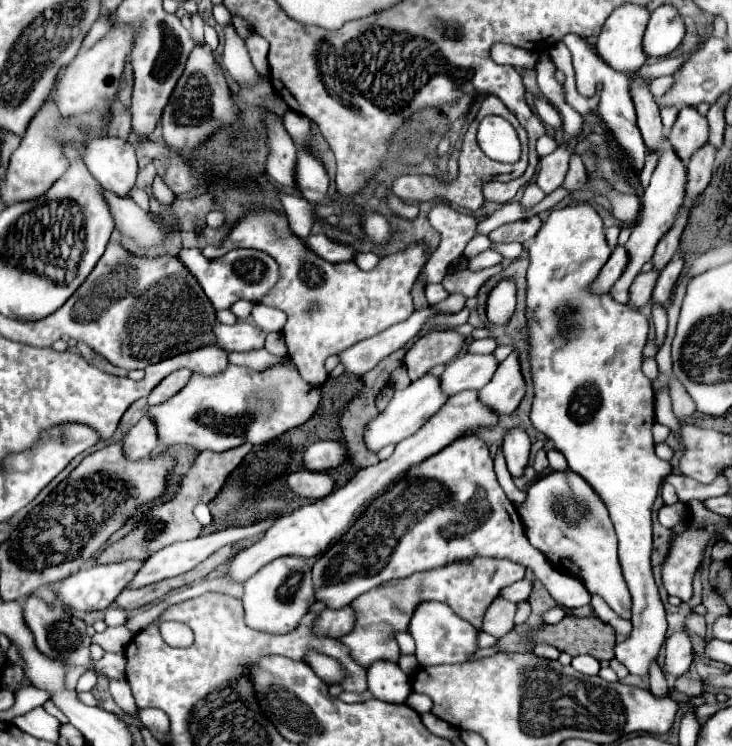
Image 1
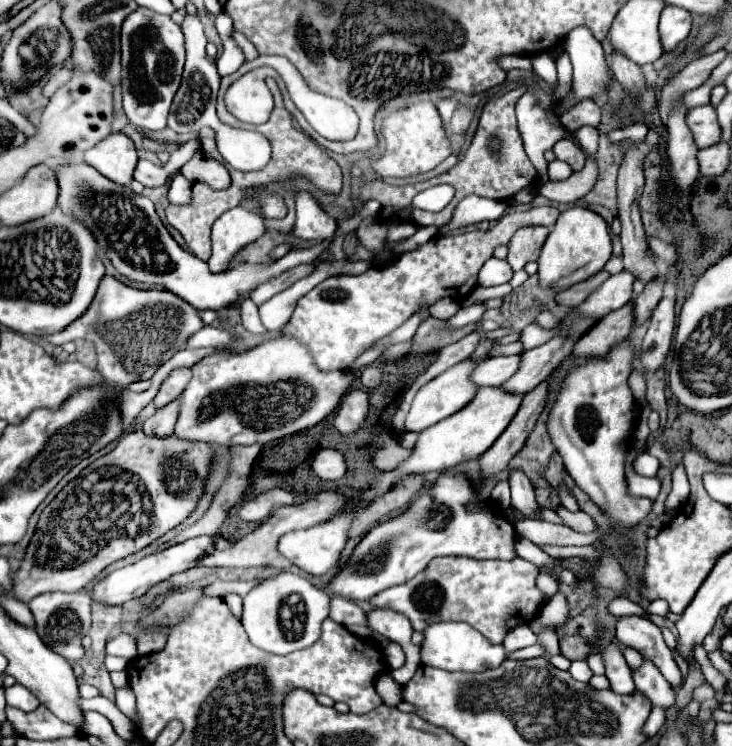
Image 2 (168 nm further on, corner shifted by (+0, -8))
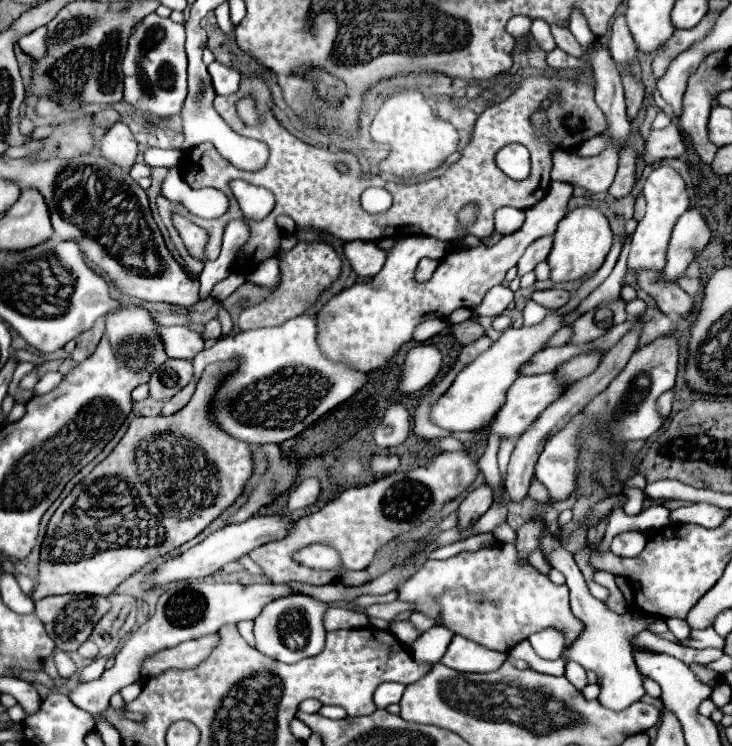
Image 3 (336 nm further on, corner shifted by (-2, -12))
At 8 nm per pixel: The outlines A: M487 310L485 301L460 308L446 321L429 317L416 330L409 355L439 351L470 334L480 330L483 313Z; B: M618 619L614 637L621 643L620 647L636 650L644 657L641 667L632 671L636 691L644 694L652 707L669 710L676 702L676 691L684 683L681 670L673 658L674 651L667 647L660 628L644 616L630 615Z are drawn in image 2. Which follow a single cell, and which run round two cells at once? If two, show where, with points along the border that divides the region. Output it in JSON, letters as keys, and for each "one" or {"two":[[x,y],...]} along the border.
{"A":{"two":[[446,321],[445,324],[449,328],[457,328],[471,322],[479,324]]},"B":{"two":[[644,659],[647,658],[658,669],[675,691]]}}

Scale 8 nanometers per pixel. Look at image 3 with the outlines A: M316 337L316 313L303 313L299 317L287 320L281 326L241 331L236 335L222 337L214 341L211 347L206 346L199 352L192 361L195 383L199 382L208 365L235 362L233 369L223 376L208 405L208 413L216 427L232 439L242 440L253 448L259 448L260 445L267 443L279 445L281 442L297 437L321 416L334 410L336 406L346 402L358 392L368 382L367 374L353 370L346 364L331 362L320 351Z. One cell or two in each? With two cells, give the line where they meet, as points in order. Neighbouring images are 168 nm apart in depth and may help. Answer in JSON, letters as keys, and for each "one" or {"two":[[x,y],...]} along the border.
{"A":"one"}

